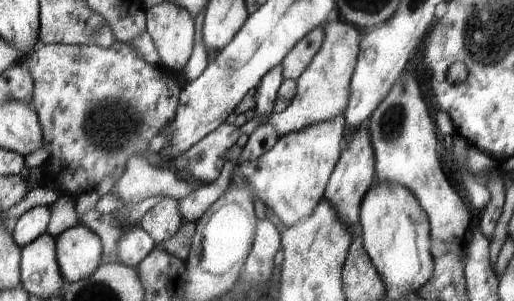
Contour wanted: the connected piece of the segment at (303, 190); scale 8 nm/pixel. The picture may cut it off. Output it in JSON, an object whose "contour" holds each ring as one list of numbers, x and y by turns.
{"contour":[[344,115,324,120,300,132,279,136,272,149,258,159,247,160,238,165,238,171,254,185,254,197,270,207,286,227,305,220,325,197,330,176,344,150,347,123]]}

